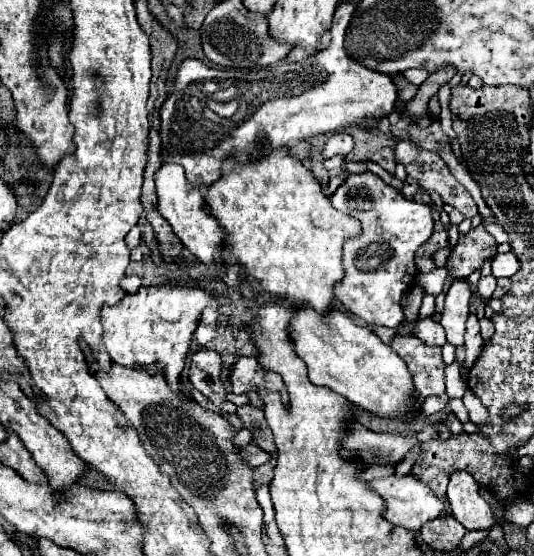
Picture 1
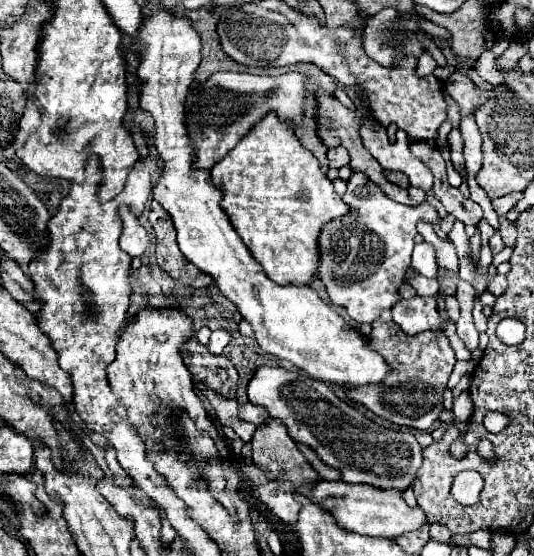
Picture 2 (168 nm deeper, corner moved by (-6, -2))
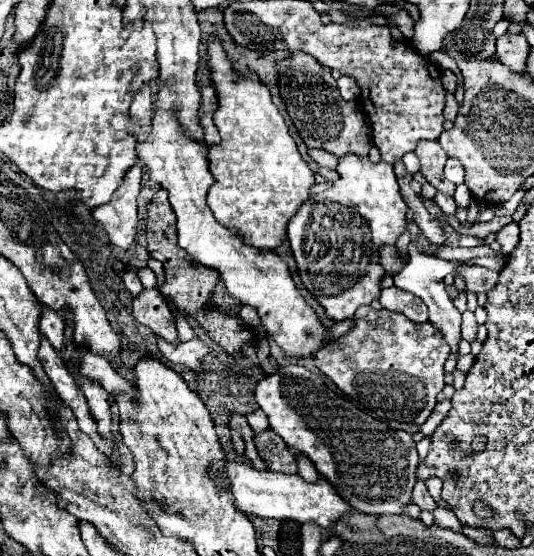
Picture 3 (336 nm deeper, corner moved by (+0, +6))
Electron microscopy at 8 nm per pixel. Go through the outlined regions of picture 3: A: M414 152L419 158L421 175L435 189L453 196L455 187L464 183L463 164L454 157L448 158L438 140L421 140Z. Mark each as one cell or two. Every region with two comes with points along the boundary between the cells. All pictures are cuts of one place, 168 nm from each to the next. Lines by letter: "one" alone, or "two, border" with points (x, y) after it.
A: two, border (448, 158), (443, 167), (443, 175), (455, 186)

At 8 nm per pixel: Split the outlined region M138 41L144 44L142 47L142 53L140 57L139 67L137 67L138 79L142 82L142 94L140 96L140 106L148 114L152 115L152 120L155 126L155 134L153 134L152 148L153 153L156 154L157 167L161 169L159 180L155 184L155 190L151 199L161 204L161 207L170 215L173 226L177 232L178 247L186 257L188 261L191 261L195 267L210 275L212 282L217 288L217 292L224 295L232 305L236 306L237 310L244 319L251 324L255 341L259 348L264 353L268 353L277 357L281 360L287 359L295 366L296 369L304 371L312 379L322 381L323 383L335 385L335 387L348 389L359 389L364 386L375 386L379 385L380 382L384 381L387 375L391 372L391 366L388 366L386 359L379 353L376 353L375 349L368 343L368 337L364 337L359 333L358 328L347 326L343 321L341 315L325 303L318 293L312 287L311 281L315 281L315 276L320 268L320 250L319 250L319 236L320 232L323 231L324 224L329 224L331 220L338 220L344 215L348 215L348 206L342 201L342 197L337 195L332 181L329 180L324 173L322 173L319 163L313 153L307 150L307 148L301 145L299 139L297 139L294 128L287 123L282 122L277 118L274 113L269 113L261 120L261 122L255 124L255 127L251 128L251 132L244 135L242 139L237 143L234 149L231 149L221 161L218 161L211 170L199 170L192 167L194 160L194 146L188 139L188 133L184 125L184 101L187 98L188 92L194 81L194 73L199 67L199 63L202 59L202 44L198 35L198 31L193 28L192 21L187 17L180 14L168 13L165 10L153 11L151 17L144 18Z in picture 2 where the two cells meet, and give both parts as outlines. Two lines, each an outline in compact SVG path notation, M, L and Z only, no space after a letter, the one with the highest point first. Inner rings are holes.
M165 10L153 11L151 17L143 19L138 41L144 44L136 72L142 82L140 106L152 115L155 126L152 148L153 153L156 154L157 167L161 169L160 178L155 184L151 199L160 203L170 215L177 232L178 247L183 256L203 273L211 276L217 292L236 306L243 318L251 324L255 333L254 339L264 353L291 361L296 369L329 386L335 385L348 390L379 385L390 374L391 366L388 366L386 359L369 345L368 337L361 335L358 328L347 326L341 315L331 305L325 303L312 287L284 286L271 281L263 267L247 250L243 239L240 239L239 232L231 226L227 213L223 212L220 204L222 193L213 184L210 170L192 167L195 153L184 125L184 101L194 81L195 70L202 59L202 44L192 21L185 16L168 13Z
M269 113L244 135L234 149L210 170L216 189L222 193L221 208L239 232L247 250L263 267L267 277L279 285L311 285L320 268L319 236L324 224L348 215L348 206L337 195L332 181L322 173L313 153L301 145L294 128Z

